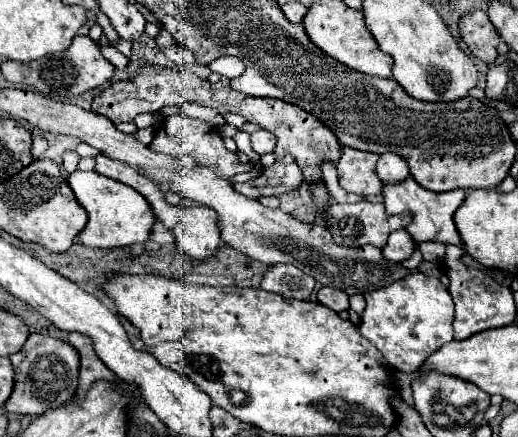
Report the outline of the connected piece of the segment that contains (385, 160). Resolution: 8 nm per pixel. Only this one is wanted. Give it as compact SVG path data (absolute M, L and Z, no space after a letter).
M383 154L377 162L377 176L381 180L383 186L387 184L399 184L401 180L405 180L409 176L409 166L405 164L405 160L397 154Z

